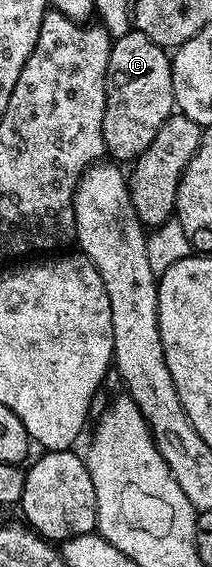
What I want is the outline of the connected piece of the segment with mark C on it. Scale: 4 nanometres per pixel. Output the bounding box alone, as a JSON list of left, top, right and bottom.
[103,28,176,164]

